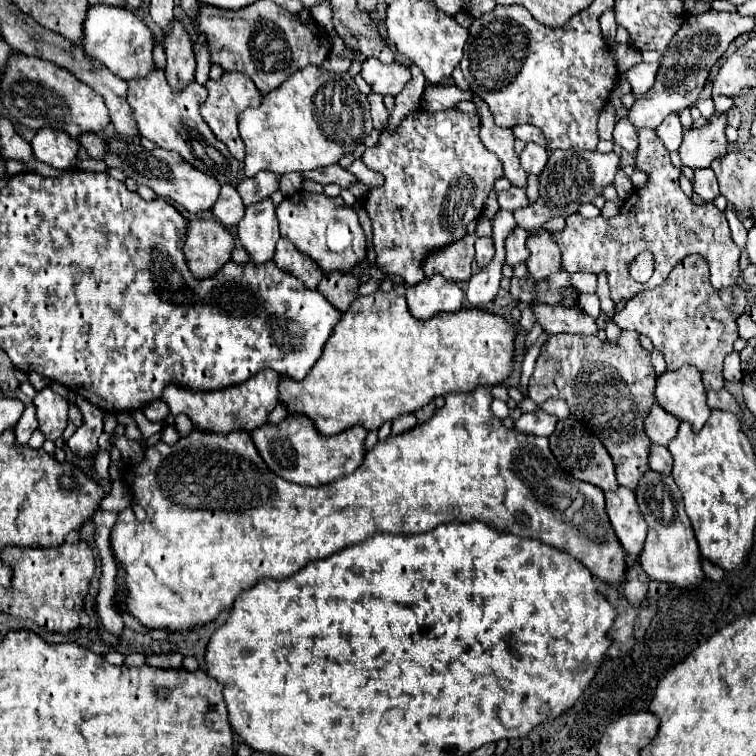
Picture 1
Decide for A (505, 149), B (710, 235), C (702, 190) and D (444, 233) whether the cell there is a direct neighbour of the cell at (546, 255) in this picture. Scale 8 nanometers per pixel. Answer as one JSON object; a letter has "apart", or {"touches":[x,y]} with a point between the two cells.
{"A":"apart","B":{"touches":[559,250]},"C":"apart","D":"apart"}

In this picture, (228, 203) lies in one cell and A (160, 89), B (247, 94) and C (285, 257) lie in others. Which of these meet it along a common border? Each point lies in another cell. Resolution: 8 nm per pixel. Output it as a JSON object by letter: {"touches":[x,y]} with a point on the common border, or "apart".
{"A":{"touches":[228,183]},"B":"apart","C":"apart"}

